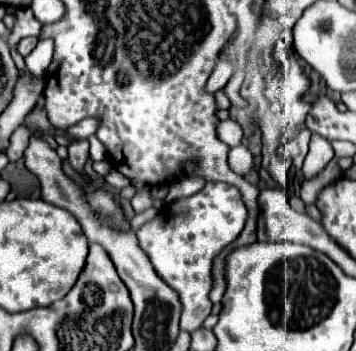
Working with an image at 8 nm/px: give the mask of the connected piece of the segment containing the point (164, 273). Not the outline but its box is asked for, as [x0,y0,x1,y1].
[139,183,247,333]

